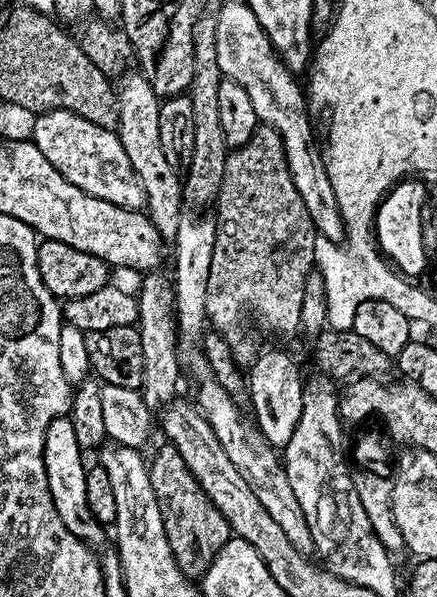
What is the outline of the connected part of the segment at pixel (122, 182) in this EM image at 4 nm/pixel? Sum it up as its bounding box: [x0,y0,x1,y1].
[31,110,146,210]

